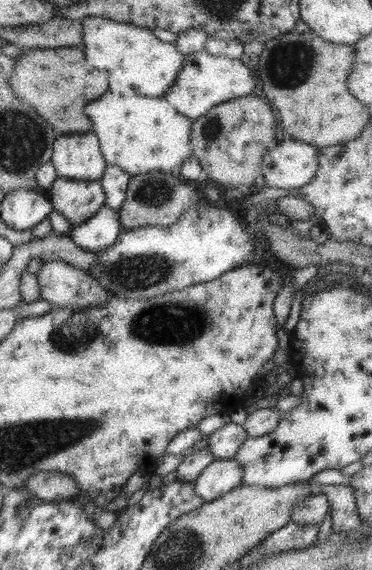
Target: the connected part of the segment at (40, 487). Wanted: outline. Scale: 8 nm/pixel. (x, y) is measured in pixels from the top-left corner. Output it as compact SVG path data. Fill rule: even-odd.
M42 471L27 479L23 486L18 486L17 489L31 493L36 502L61 502L69 501L76 494L82 494L80 486L75 478L69 477L69 474L63 474L55 471Z

